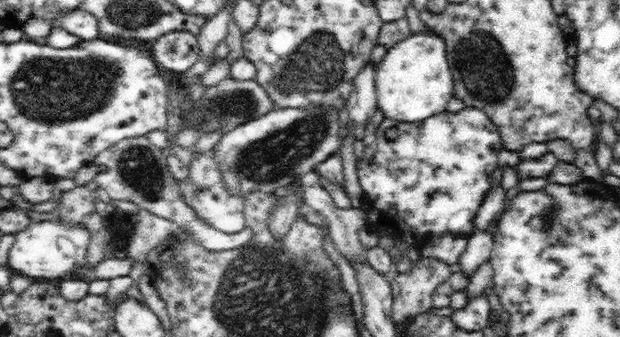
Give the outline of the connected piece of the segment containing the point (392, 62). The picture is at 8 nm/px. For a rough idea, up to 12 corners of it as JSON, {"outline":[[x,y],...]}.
{"outline":[[440,32],[411,33],[376,64],[384,116],[423,120],[454,97]]}

